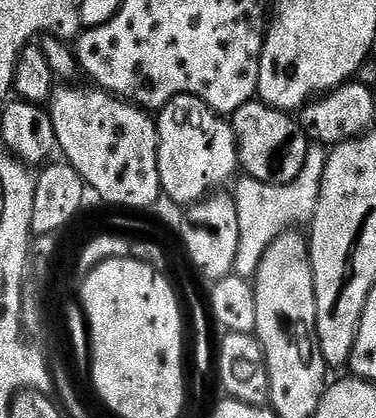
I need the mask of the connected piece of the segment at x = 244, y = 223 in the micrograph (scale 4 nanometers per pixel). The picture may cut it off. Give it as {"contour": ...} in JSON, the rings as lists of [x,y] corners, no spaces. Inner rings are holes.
{"contour":[[[322,145],[312,146],[311,152],[307,154],[307,163],[294,183],[269,185],[250,177],[243,177],[243,180],[240,178],[234,184],[236,187],[235,191],[233,190],[233,198],[237,205],[237,221],[241,224],[241,241],[237,247],[234,274],[240,275],[242,279],[254,280],[261,259],[265,257],[265,251],[273,245],[275,238],[283,231],[298,228],[298,223],[307,225],[314,219],[328,154],[328,148]]]}

